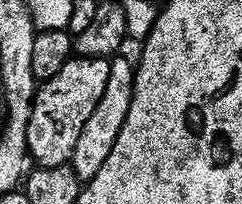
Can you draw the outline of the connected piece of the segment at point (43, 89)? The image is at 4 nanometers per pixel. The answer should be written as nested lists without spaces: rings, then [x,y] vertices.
[[[71,58],[56,78],[39,87],[26,131],[30,158],[38,168],[65,168],[73,161],[76,142],[80,142],[80,134],[84,134],[88,118],[92,118],[96,106],[100,106],[100,98],[104,98],[109,73],[109,59]]]

